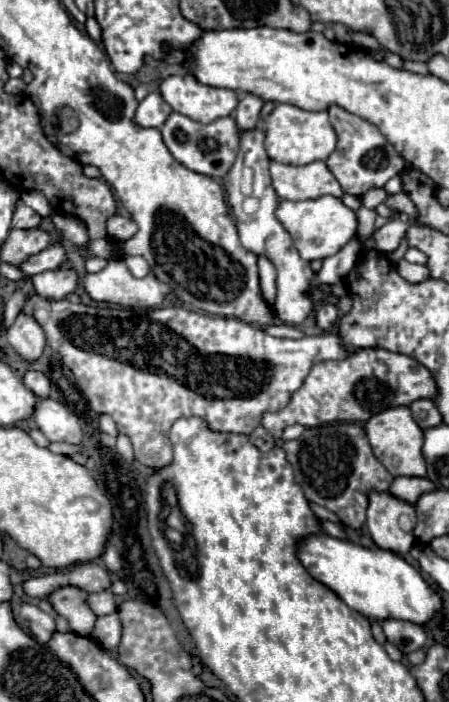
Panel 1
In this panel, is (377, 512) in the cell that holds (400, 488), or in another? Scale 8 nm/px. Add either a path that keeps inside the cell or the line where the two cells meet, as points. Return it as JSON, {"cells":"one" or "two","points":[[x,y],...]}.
{"cells":"two","points":[[388,491],[391,496],[403,500],[403,502],[408,502],[413,506]]}

